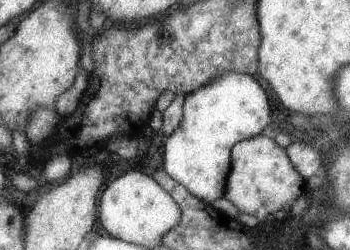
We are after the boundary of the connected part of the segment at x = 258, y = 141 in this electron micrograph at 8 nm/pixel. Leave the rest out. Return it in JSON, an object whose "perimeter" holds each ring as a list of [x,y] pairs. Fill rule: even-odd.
{"perimeter":[[[258,134],[236,142],[229,151],[229,172],[225,179],[222,197],[226,198],[238,213],[253,215],[259,224],[268,227],[272,221],[288,217],[292,202],[303,190],[304,178],[294,169],[284,150],[272,138]]]}

